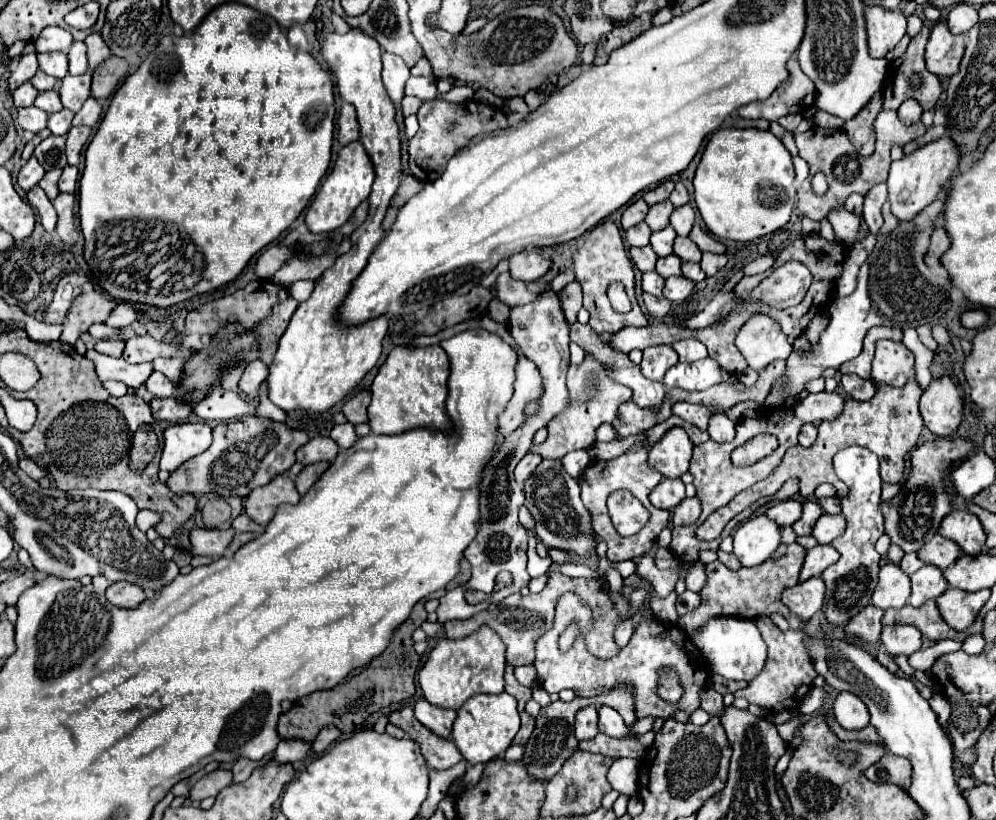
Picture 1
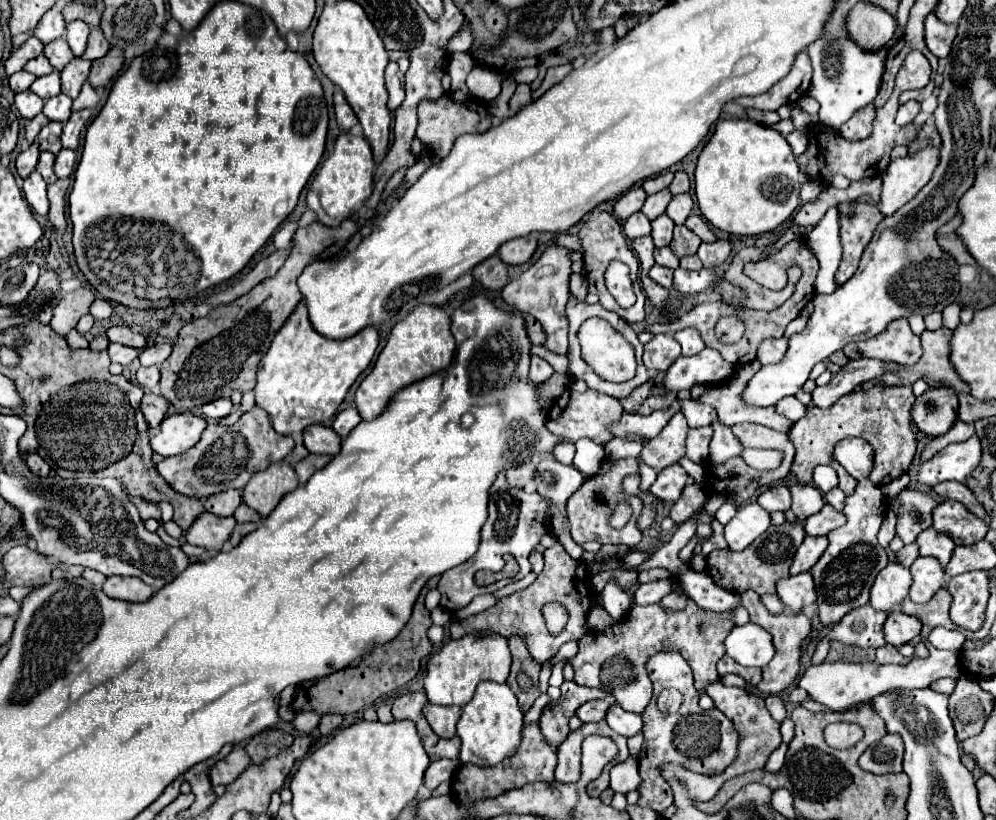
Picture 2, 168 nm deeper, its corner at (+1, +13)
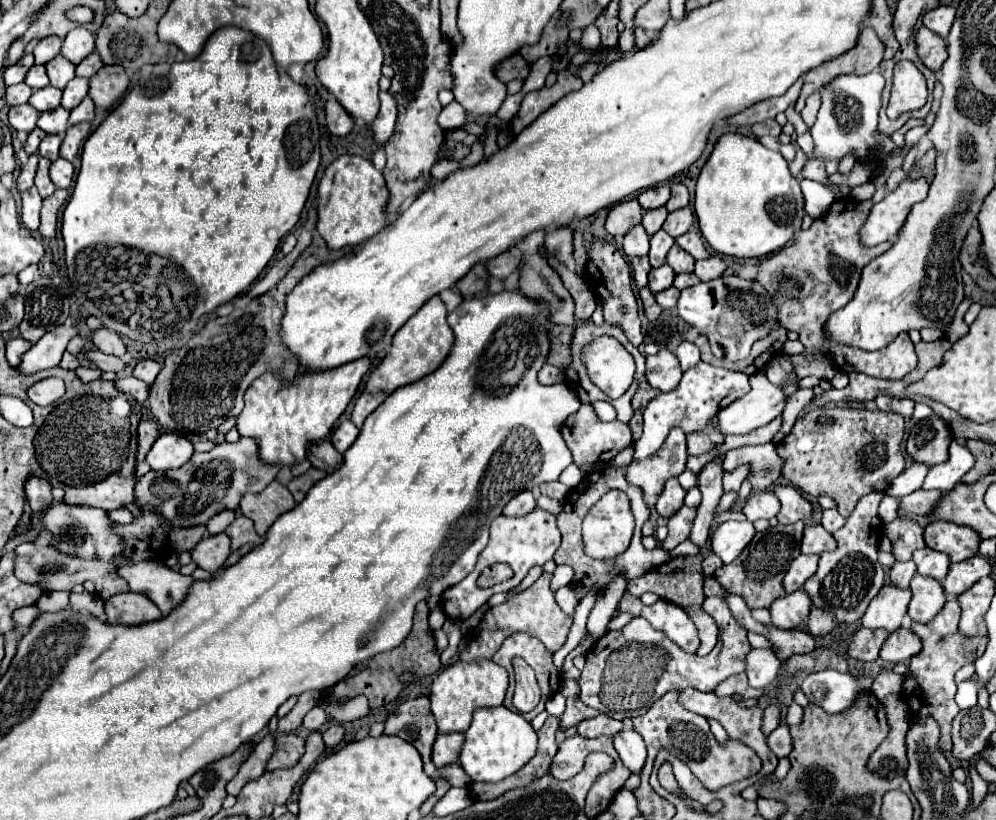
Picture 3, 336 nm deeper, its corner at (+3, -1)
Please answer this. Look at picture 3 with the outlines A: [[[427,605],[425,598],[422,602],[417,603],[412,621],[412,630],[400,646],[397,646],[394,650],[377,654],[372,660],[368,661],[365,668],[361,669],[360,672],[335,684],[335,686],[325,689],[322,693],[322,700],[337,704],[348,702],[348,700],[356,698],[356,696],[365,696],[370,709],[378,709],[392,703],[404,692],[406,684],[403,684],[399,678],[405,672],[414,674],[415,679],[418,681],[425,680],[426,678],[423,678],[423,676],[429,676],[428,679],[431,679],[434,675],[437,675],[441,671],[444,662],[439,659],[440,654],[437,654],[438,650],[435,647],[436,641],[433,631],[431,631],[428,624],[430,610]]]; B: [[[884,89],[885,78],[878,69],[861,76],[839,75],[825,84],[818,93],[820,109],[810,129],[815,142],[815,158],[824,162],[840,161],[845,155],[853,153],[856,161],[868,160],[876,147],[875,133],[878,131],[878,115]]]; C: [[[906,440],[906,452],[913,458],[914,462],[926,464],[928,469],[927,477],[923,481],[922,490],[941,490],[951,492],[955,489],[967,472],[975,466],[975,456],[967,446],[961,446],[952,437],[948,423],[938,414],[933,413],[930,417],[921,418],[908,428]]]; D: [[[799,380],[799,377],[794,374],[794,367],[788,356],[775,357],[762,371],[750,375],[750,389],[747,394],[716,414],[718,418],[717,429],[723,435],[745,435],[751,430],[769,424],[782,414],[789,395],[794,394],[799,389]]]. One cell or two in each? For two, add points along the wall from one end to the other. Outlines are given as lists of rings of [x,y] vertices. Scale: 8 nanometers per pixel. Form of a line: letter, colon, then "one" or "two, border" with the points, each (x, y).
A: one
B: one
C: two, border (953, 438), (948, 445), (947, 459), (929, 468)
D: two, border (763, 370), (766, 377), (771, 382), (780, 385), (788, 395)

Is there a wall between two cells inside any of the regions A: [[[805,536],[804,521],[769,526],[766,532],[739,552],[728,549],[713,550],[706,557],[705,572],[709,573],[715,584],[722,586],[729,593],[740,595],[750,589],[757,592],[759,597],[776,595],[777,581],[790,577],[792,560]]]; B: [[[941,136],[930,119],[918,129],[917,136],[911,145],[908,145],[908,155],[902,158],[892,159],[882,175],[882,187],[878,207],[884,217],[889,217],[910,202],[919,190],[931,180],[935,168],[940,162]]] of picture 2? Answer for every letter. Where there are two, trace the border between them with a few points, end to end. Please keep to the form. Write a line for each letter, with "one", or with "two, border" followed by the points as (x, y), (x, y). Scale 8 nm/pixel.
A: one
B: two, border (939, 147), (926, 145), (913, 154), (908, 155)

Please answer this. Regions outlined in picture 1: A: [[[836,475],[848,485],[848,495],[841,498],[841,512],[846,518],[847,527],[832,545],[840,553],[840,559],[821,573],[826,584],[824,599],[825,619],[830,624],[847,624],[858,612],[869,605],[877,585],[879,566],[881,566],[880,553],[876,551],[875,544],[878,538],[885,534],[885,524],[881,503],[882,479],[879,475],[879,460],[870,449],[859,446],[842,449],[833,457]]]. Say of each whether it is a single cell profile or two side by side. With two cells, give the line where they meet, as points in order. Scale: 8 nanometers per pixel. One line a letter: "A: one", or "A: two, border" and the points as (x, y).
A: one

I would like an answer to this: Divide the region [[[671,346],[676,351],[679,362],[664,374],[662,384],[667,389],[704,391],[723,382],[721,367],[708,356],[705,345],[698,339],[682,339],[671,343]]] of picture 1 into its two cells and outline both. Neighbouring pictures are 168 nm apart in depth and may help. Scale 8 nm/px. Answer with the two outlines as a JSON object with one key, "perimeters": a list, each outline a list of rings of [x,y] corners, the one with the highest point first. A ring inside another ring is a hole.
{"perimeters":[[[[682,339],[681,341],[671,343],[671,346],[676,351],[679,362],[693,363],[693,361],[699,361],[708,356],[705,345],[698,339]]],[[[711,357],[693,361],[693,363],[677,362],[664,374],[662,384],[667,389],[680,388],[689,392],[704,391],[723,382],[721,367]]]]}

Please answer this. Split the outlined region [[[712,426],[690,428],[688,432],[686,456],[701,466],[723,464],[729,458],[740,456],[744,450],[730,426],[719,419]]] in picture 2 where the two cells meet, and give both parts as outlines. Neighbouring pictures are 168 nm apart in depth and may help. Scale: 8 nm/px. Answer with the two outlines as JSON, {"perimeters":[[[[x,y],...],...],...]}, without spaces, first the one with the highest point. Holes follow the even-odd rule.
{"perimeters":[[[[719,419],[712,426],[714,433],[707,451],[707,466],[720,465],[729,458],[740,456],[744,448],[731,432],[731,427]]],[[[711,426],[702,428],[690,428],[687,439],[686,456],[701,464],[701,466],[707,466],[707,451],[709,443],[714,433],[714,428]]]]}

